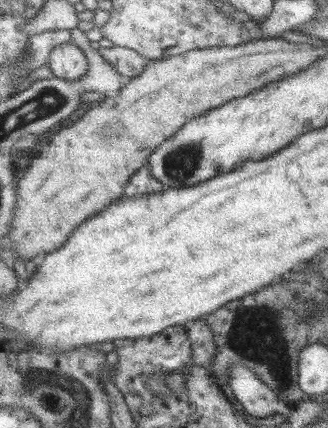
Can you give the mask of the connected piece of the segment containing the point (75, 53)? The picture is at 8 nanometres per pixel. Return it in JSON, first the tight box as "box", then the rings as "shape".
{"box":[49,43,90,81],"shape":[[[76,43],[56,47],[49,64],[56,77],[69,81],[78,81],[90,72],[89,56]]]}

